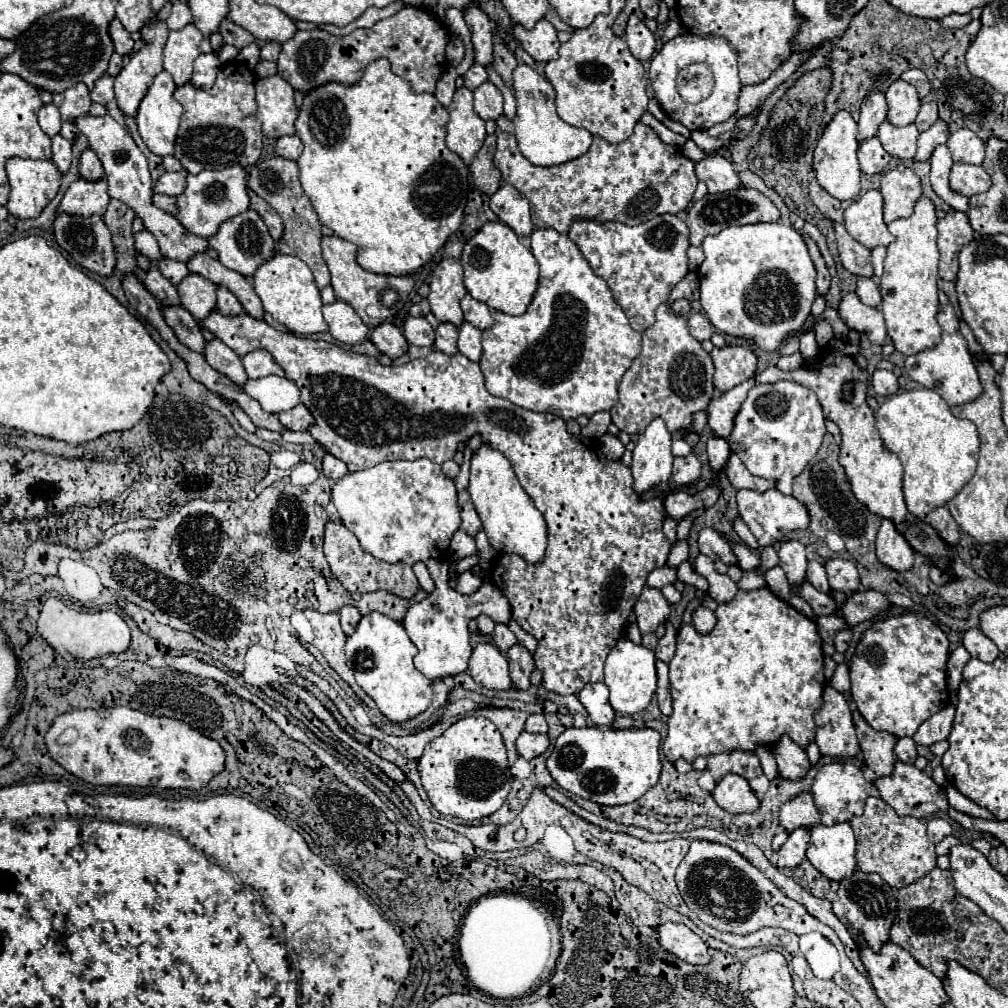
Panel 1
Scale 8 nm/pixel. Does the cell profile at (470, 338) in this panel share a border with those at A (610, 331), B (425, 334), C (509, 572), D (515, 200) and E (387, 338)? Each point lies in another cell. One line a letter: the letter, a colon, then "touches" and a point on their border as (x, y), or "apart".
A: touches (481, 346)
B: apart
C: touches (467, 358)
D: apart
E: apart

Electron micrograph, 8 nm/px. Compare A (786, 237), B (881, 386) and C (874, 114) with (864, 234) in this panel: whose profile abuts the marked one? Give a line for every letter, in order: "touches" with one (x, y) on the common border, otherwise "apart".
A: apart
B: apart
C: apart

